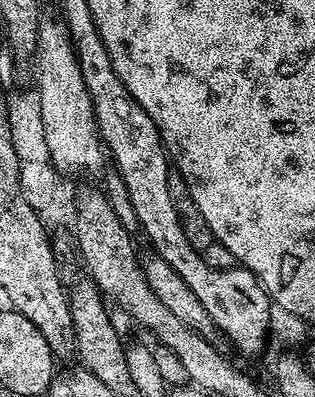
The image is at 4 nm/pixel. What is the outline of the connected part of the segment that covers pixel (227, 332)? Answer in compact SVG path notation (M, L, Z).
M100 56L93 59L81 59L81 71L83 72L83 84L89 90L89 99L93 102L93 116L97 119L97 132L103 143L104 149L113 153L112 165L121 174L127 192L130 193L130 202L134 206L135 216L143 234L149 237L149 242L154 246L156 257L167 260L175 272L195 292L195 297L207 308L207 316L219 328L219 332L225 335L226 343L234 346L241 354L257 354L265 346L265 337L269 334L269 310L271 311L271 299L261 287L257 275L244 268L232 270L216 270L208 266L204 257L185 237L181 221L177 219L177 211L173 209L173 201L169 195L169 175L171 162L167 157L165 143L161 141L161 130L151 120L147 111L133 99L126 86L121 83L121 78L115 72L113 61L108 56Z

